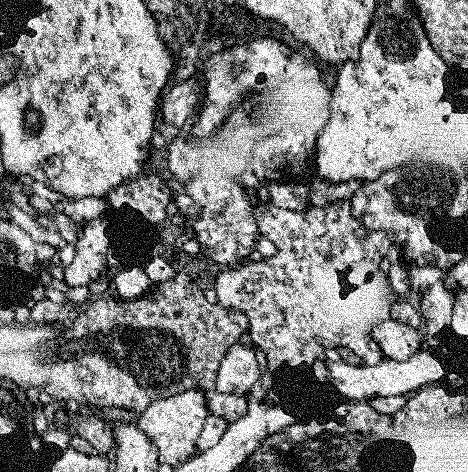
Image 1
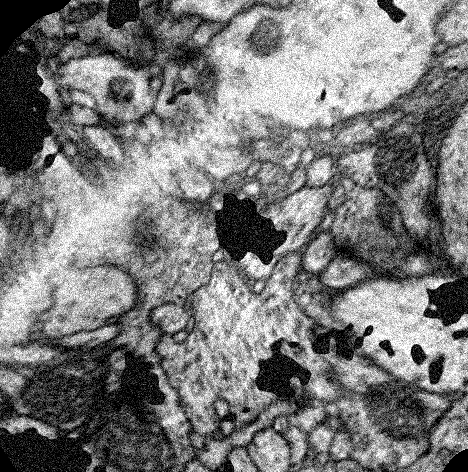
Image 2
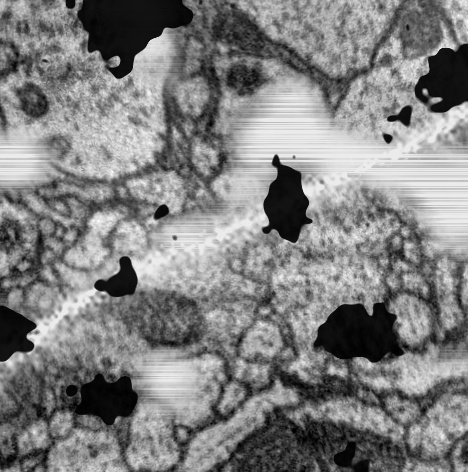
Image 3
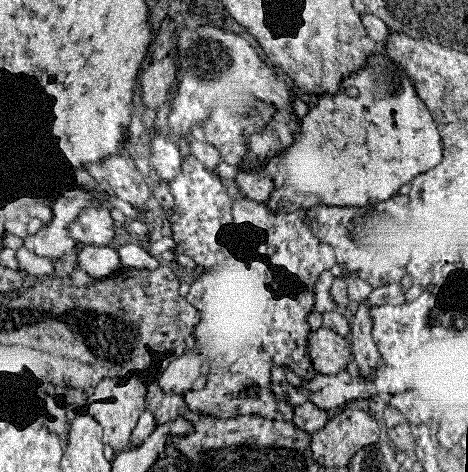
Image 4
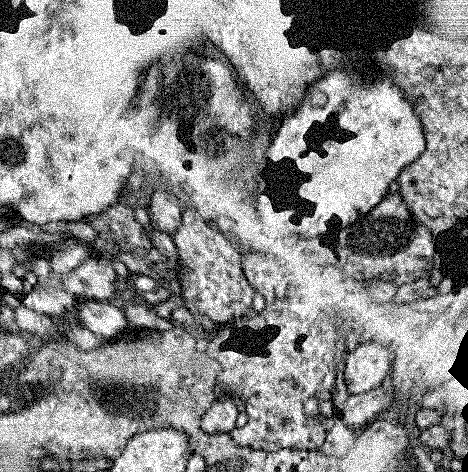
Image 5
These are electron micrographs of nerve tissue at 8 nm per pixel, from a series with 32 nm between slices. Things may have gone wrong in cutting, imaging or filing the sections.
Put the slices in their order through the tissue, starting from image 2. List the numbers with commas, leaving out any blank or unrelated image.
2, 5, 4, 3, 1

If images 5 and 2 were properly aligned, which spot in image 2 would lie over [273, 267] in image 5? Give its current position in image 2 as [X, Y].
[288, 285]

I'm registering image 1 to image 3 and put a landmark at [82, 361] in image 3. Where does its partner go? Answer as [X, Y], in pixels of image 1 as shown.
[73, 392]

